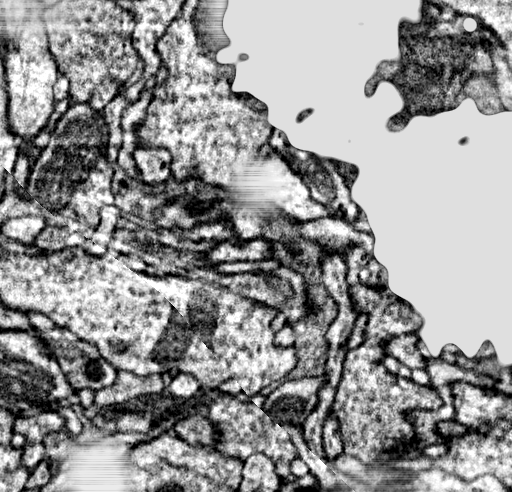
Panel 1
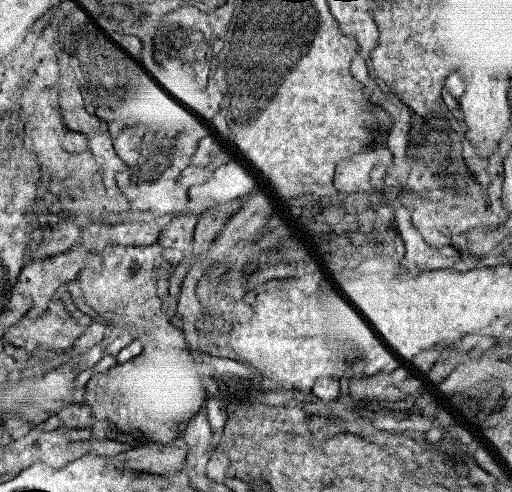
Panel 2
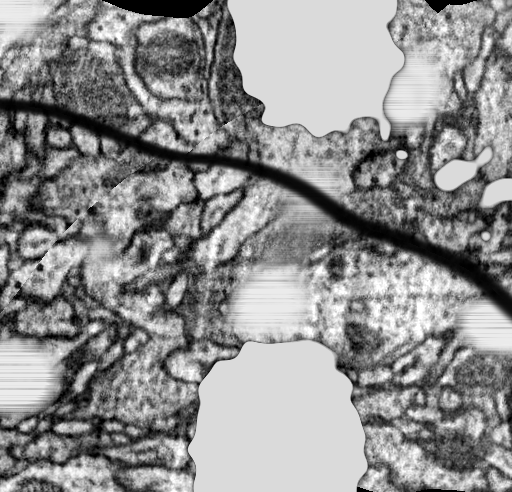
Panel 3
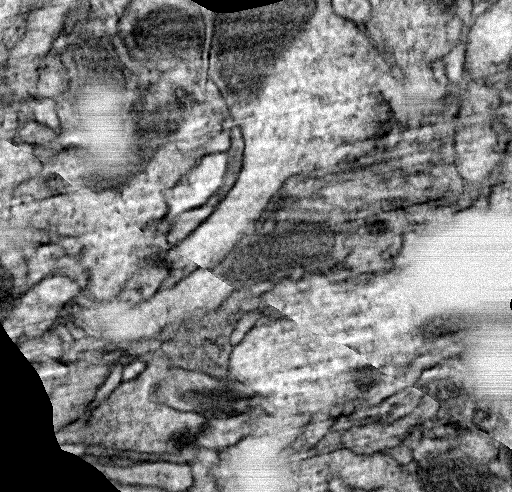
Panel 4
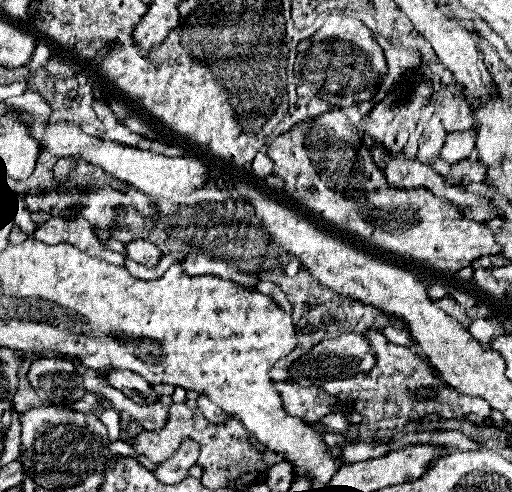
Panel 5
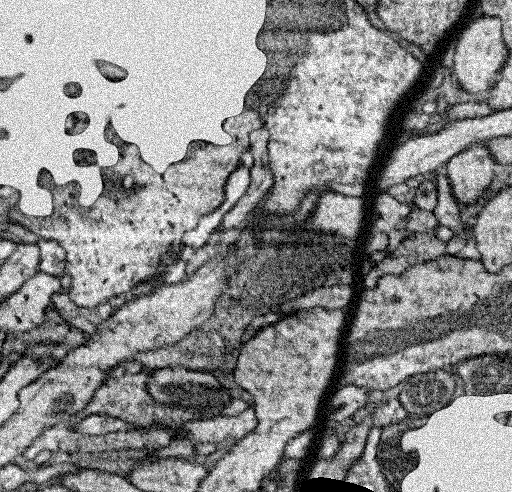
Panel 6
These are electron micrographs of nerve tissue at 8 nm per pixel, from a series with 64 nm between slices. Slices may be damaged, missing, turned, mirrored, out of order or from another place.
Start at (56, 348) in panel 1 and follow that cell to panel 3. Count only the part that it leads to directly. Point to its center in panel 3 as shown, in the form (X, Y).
(414, 367)

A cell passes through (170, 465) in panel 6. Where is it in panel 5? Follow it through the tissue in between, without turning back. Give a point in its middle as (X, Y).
(353, 453)

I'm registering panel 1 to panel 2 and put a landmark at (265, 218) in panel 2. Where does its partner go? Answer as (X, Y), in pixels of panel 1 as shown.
(272, 242)

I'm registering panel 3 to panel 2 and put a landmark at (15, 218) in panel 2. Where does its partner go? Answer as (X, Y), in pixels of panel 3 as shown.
(4, 216)

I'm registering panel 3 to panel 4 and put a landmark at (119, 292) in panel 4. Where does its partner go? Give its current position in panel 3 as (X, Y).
(122, 259)

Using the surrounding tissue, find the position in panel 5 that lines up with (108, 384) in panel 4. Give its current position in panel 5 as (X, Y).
(418, 349)

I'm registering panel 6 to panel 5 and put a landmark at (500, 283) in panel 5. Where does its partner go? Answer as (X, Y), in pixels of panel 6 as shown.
(15, 255)

